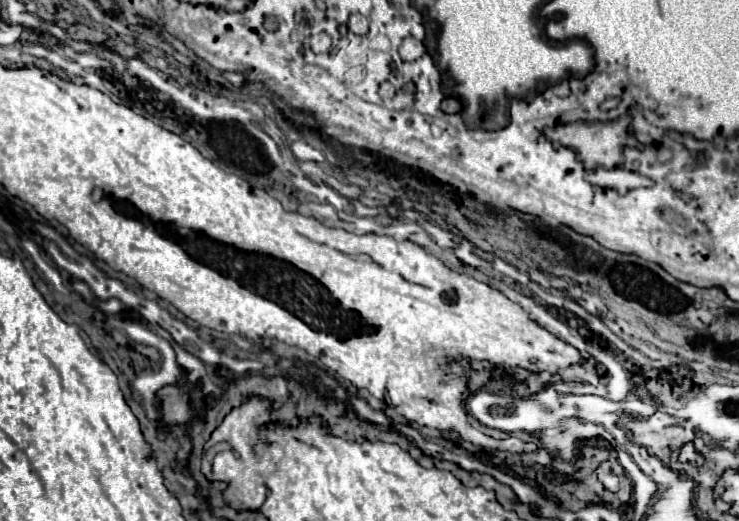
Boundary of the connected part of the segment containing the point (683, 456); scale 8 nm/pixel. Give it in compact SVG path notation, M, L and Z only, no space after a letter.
M687 442L687 444L683 444L681 448L679 448L679 462L689 462L689 464L693 464L693 466L701 466L701 460L699 460L699 454L695 452L695 448L693 448L693 444L691 442Z

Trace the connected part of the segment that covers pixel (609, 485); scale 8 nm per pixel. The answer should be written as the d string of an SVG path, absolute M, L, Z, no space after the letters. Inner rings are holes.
M603 464L603 466L597 470L597 474L599 474L599 480L603 482L603 486L605 486L607 490L617 492L617 478L615 478L615 474L609 470L609 464Z

